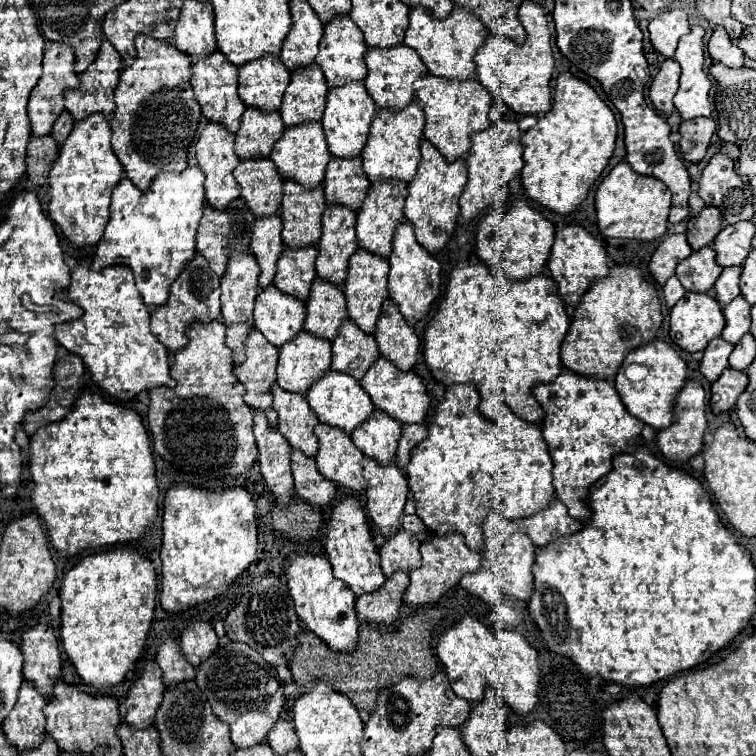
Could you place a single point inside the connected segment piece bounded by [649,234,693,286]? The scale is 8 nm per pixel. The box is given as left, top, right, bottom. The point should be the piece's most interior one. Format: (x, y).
(674, 248)

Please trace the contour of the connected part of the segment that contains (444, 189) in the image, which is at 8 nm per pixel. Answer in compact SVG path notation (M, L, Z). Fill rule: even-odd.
M421 140L421 162L415 178L409 182L409 194L405 200L405 218L413 224L417 242L427 248L431 254L441 250L451 238L457 216L459 216L459 196L467 182L465 160L457 158L455 162L447 162L445 156L427 140Z

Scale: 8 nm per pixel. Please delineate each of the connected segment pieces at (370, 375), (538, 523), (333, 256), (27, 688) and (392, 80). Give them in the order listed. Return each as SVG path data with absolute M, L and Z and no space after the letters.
M379 356L359 382L365 388L365 392L371 396L375 408L401 420L403 424L413 424L413 422L425 420L427 408L429 408L429 396L427 396L427 390L425 390L421 378L413 370L403 372L391 360L387 360L385 356Z
M557 498L551 500L549 506L543 508L541 512L519 520L519 524L531 536L535 546L545 546L547 542L551 542L559 536L573 534L579 528L583 528L583 522L571 518L565 504L561 504L561 500L557 500Z
M343 204L327 206L323 212L321 238L317 242L317 276L341 284L347 276L347 260L357 248L355 212Z
M25 680L19 688L19 698L9 716L3 720L1 728L5 736L11 740L11 744L19 748L35 748L45 732L45 716L43 706L47 700L39 696L39 690Z
M397 44L393 48L367 48L365 64L367 64L365 86L379 108L395 108L395 110L405 108L413 100L413 82L419 76L427 74L427 68L419 58L419 54L415 54L405 44Z

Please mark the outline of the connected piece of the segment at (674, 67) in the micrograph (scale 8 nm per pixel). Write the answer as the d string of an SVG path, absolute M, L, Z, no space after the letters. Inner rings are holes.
M671 58L665 60L649 90L649 98L653 100L659 112L673 112L673 96L677 94L679 88L679 76L681 66Z

